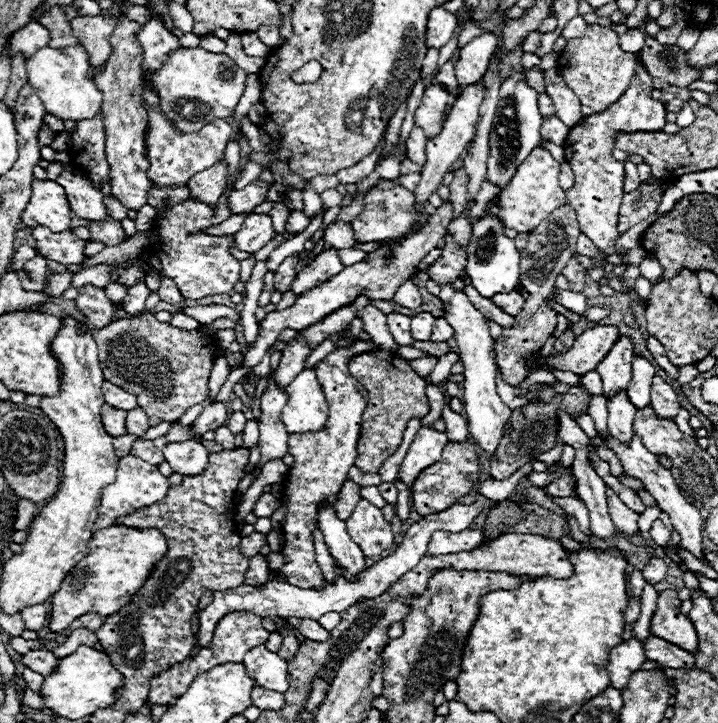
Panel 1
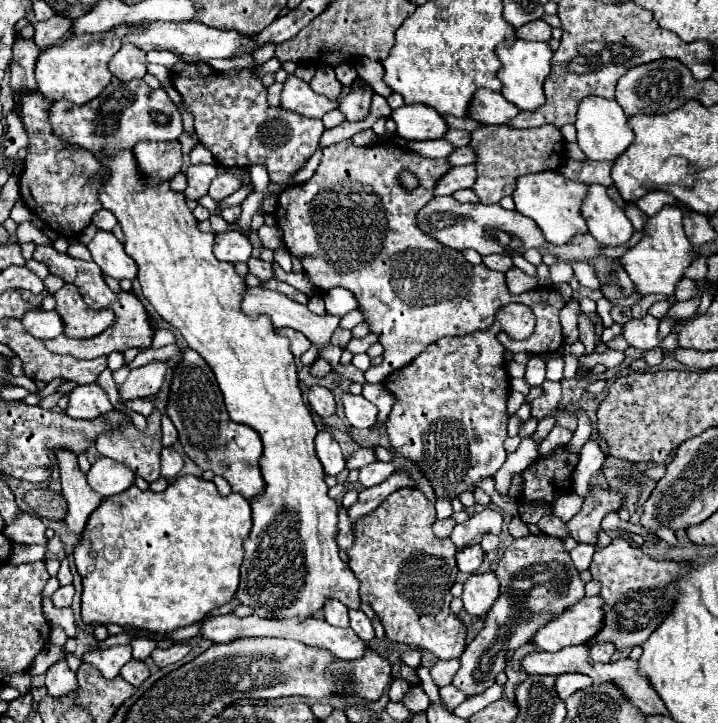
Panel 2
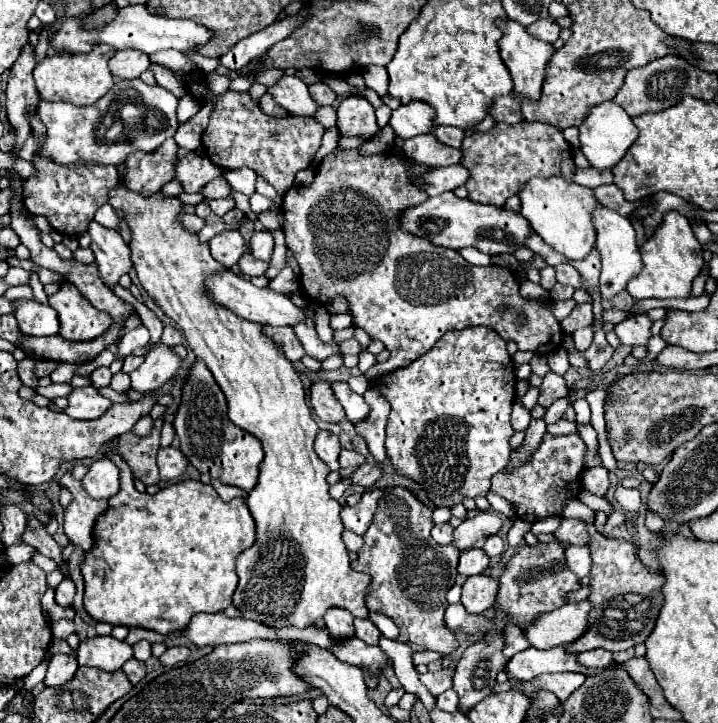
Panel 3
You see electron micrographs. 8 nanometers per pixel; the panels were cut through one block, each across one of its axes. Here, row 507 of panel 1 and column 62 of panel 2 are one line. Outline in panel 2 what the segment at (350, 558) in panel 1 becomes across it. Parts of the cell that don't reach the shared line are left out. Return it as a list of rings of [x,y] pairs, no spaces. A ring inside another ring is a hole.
[[[30,310],[22,316],[22,326],[28,334],[40,340],[54,338],[64,332],[64,324],[56,310]]]

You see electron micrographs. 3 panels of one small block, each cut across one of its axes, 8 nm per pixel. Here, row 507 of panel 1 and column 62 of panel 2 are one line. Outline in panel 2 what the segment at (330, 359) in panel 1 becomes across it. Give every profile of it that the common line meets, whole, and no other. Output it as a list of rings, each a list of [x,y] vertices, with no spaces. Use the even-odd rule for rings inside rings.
[[[64,284],[54,294],[54,300],[56,300],[56,312],[64,322],[64,336],[68,338],[98,336],[114,320],[114,312],[110,310],[88,308],[74,284]]]

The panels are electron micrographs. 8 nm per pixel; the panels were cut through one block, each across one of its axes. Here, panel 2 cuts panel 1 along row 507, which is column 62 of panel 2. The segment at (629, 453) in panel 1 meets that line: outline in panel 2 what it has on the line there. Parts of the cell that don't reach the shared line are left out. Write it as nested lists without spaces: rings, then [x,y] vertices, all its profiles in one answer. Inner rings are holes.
[[[58,660],[48,668],[46,688],[50,696],[64,696],[76,690],[76,674],[70,670],[66,660]]]

